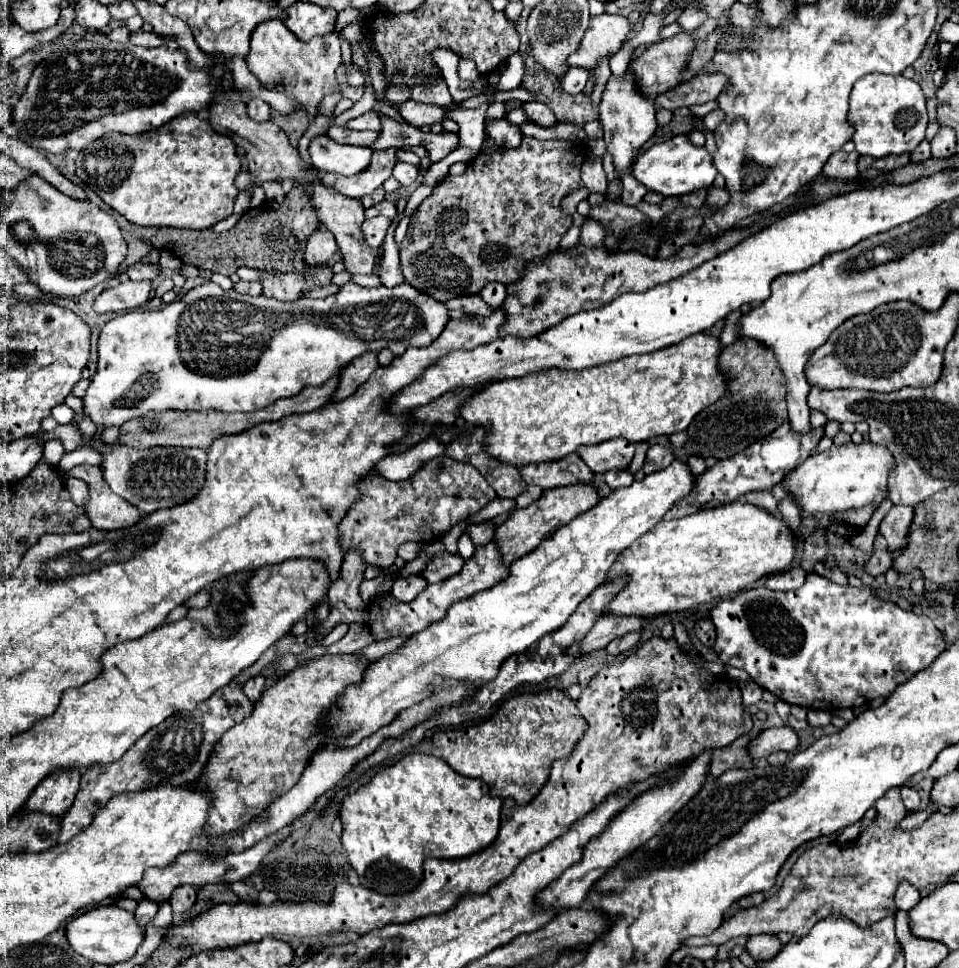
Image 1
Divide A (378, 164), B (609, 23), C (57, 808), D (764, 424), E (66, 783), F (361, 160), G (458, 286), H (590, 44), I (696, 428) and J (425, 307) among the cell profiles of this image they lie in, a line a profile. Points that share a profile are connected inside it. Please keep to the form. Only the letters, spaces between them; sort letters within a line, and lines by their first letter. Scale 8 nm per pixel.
A
B H
C E
D I
F
G
J

